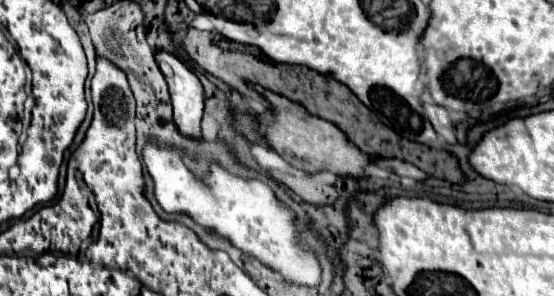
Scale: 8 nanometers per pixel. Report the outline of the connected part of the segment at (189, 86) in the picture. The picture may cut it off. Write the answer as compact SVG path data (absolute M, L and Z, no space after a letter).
M156 51L154 57L162 75L166 77L174 107L174 121L180 133L186 137L200 137L204 89L198 77L168 51Z

